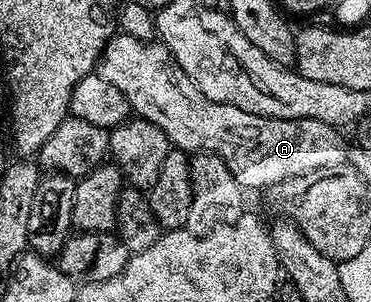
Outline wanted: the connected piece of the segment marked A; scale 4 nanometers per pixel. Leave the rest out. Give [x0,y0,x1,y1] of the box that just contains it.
[95,34,343,189]

